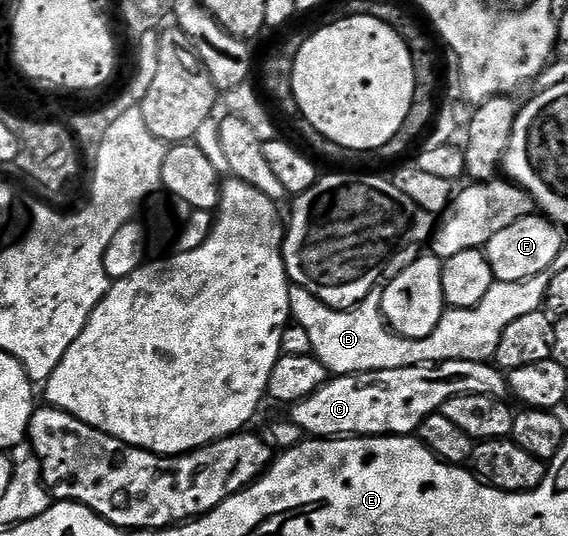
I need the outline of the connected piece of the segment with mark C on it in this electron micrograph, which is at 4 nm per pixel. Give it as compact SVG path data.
M464 360L418 364L401 370L354 372L328 379L316 392L290 405L289 419L311 438L409 436L426 416L436 415L446 400L461 394L485 394L507 400L506 375L494 363Z

